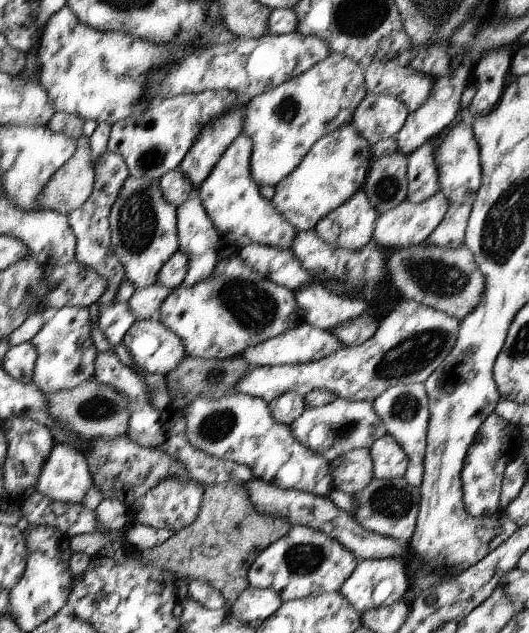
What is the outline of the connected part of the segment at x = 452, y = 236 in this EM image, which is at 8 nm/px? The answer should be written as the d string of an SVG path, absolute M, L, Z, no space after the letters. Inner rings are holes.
M463 203L459 207L450 205L443 221L425 239L425 243L429 243L429 247L435 245L435 247L447 247L447 249L457 249L463 246L471 210L471 203Z

